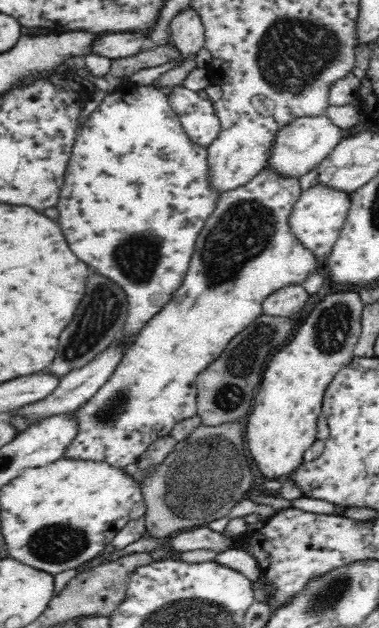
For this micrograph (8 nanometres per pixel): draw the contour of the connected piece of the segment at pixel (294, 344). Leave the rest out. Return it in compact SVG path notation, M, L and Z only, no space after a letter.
M335 289L315 303L297 335L268 361L254 395L252 411L244 420L249 455L267 479L295 473L304 462L305 451L317 440L317 419L322 415L327 386L355 357L363 310L358 290Z

